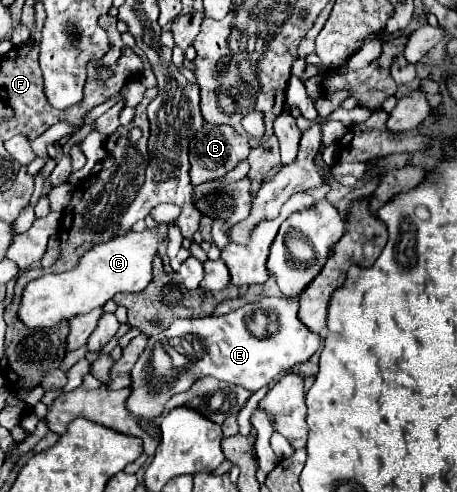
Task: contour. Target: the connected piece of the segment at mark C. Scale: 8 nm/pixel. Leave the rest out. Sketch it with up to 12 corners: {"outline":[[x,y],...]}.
{"outline":[[159,224],[93,246],[25,286],[19,318],[51,328],[151,282]]}

